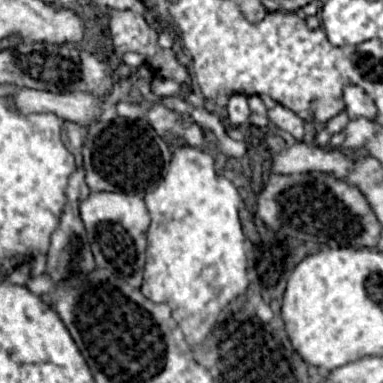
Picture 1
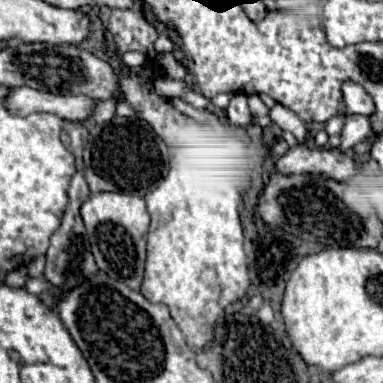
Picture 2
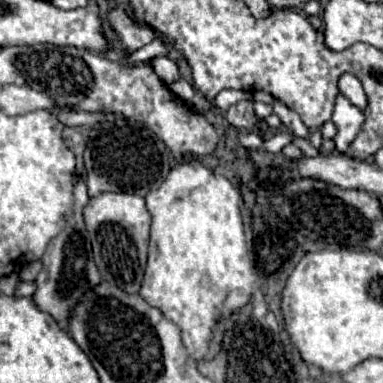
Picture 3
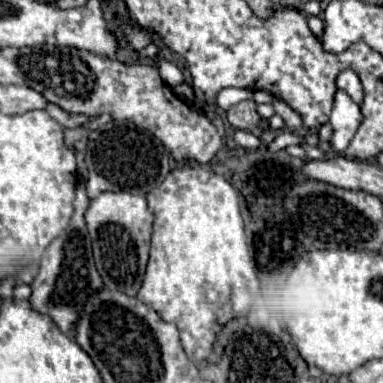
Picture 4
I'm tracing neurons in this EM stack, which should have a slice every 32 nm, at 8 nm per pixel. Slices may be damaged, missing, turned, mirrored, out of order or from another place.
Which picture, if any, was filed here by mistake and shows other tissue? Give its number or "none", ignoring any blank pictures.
none

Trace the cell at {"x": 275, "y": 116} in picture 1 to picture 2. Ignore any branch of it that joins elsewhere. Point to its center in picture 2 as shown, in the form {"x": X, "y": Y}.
{"x": 288, "y": 121}

